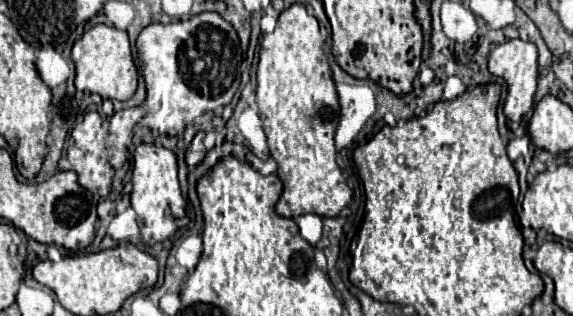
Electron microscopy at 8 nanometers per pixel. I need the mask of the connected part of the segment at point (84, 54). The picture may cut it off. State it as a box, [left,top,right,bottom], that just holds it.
[71,24,137,100]

